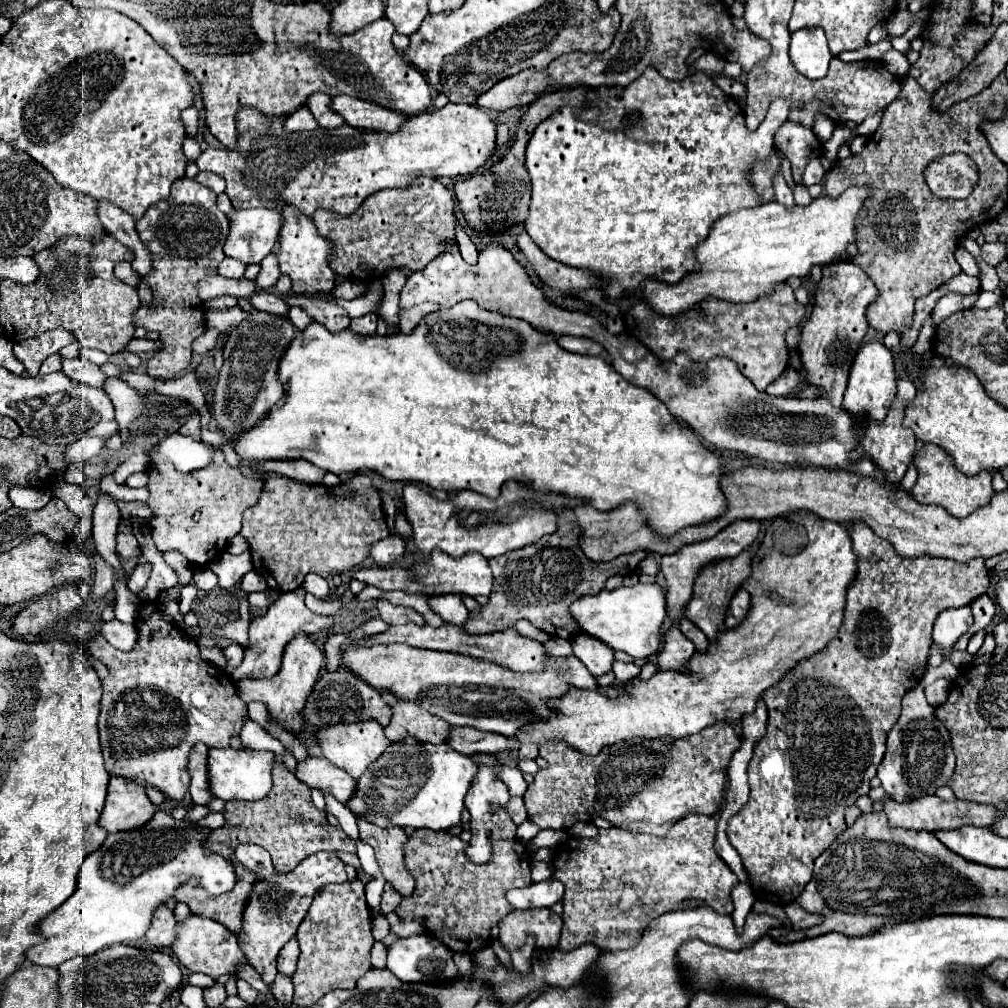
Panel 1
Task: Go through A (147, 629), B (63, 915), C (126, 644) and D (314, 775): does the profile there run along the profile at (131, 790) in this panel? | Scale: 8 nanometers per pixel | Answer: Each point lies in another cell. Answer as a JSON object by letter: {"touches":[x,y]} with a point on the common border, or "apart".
{"A":{"touches":[119,776]},"B":{"touches":[134,829]},"C":"apart","D":"apart"}

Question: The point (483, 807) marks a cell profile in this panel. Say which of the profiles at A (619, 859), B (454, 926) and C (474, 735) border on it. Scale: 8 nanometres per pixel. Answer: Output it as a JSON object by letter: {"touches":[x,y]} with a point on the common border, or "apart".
{"A":"apart","B":{"touches":[491,850]},"C":{"touches":[486,753]}}

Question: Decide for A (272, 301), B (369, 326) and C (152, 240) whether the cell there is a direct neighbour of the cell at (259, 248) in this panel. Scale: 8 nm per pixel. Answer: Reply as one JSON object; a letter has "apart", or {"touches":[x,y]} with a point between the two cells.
{"A":"apart","B":"apart","C":{"touches":[228,224]}}

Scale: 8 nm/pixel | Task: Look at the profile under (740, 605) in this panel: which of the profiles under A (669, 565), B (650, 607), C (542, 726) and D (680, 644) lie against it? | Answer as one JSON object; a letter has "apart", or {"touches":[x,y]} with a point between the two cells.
{"A":"apart","B":"apart","C":{"touches":[747,610]},"D":"apart"}

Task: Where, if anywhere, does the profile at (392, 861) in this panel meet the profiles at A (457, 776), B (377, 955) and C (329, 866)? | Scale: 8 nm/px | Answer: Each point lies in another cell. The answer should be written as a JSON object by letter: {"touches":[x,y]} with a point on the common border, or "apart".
{"A":{"touches":[381,827]},"B":"apart","C":"apart"}

